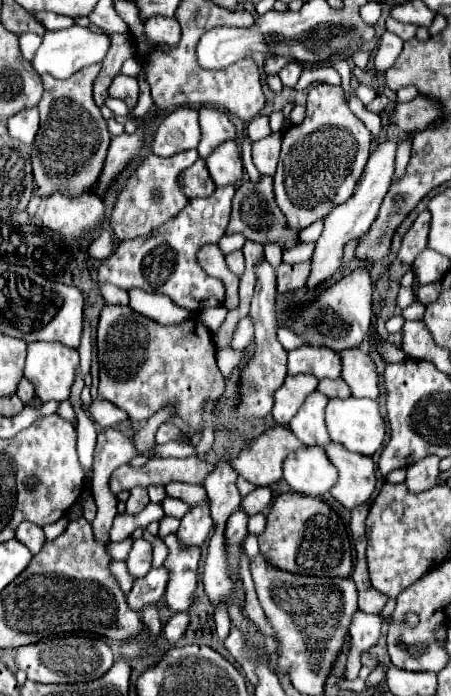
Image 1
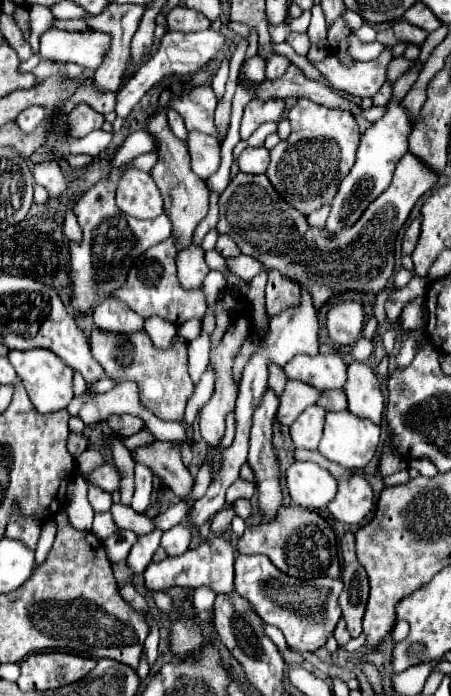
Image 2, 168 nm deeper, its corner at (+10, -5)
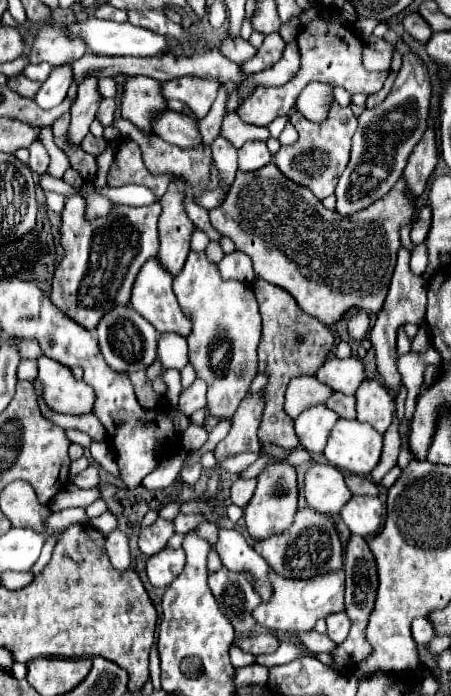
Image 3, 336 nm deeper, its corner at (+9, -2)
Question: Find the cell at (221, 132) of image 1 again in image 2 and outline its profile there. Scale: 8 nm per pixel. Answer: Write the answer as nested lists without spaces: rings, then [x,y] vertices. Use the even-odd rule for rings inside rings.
[[[205,86],[171,102],[171,108],[183,116],[187,130],[197,130],[201,134],[215,134],[215,124],[213,124],[215,106],[217,106],[217,96],[213,94],[211,88]]]

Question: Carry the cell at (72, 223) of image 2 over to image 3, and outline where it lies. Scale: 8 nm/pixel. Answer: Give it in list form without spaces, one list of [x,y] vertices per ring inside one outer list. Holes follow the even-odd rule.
[[[44,191],[44,197],[46,197],[46,207],[50,207],[52,211],[60,213],[64,209],[64,197],[54,193],[54,191]]]

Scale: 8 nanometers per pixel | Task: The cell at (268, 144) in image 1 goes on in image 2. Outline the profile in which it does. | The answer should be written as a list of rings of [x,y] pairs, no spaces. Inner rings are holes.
[[[265,146],[261,148],[245,148],[239,158],[239,170],[245,174],[265,174],[269,166],[269,150]]]

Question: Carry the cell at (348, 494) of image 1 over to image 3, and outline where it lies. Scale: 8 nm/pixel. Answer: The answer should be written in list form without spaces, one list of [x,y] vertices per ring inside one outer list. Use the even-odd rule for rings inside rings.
[[[354,495],[342,509],[340,517],[348,525],[352,535],[374,537],[380,533],[384,523],[384,505],[380,503],[380,499]]]

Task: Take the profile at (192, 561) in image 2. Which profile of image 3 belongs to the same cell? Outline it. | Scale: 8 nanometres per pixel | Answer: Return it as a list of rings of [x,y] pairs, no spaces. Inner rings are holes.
[[[162,549],[146,563],[148,579],[154,587],[168,587],[184,569],[184,549]]]

